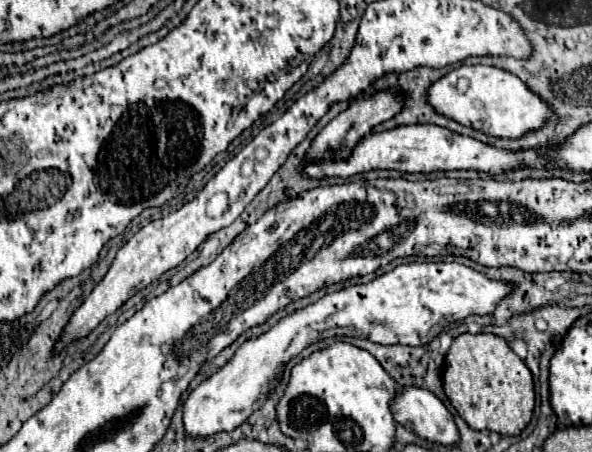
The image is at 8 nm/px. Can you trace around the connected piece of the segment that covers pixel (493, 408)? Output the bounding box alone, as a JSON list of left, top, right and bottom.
[444,333,536,435]

